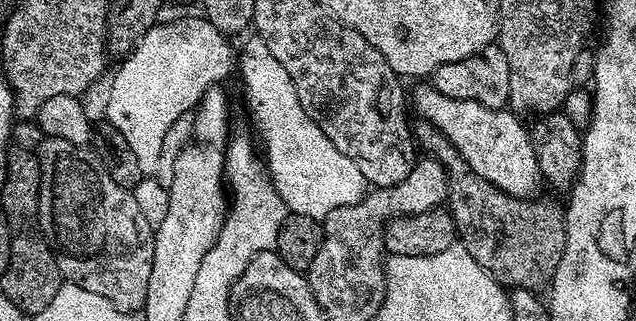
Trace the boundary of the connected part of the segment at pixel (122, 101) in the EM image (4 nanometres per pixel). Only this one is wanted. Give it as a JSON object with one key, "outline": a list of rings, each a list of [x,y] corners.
{"outline":[[[205,17],[179,18],[176,22],[160,21],[149,27],[145,36],[132,48],[131,53],[122,59],[119,71],[107,90],[107,116],[106,121],[113,128],[117,128],[126,143],[133,148],[138,163],[141,164],[144,175],[154,176],[157,172],[157,164],[165,156],[163,145],[171,134],[171,129],[190,115],[199,105],[199,101],[205,96],[207,90],[216,87],[222,78],[227,78],[237,66],[237,50],[231,47],[232,39],[222,34]]]}

